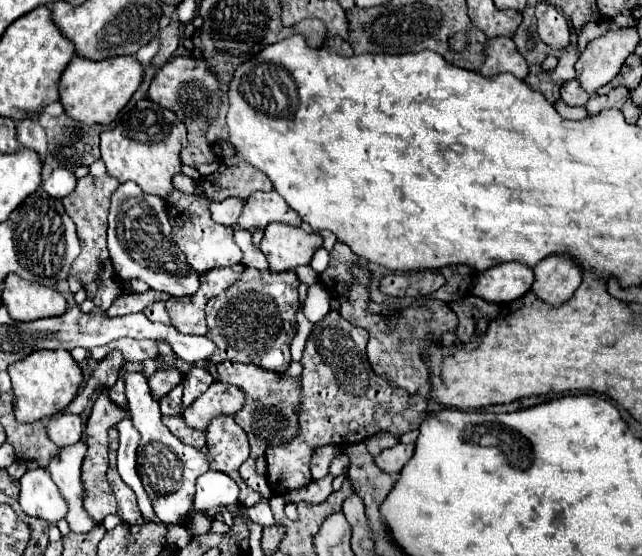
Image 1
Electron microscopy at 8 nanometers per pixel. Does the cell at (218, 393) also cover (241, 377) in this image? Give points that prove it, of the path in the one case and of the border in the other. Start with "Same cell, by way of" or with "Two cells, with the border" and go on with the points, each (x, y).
Two cells, with the border (218, 381), (237, 386), (237, 388), (241, 388), (245, 392), (244, 406), (234, 417)

